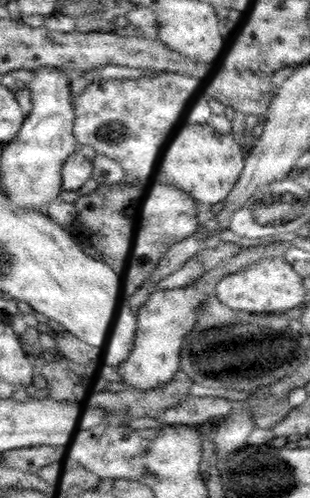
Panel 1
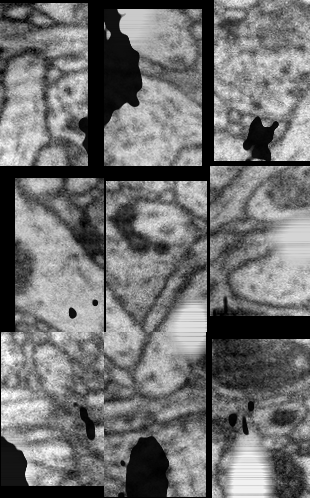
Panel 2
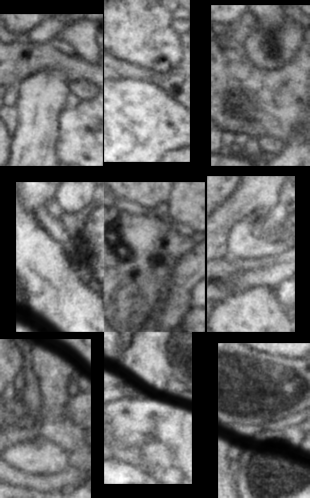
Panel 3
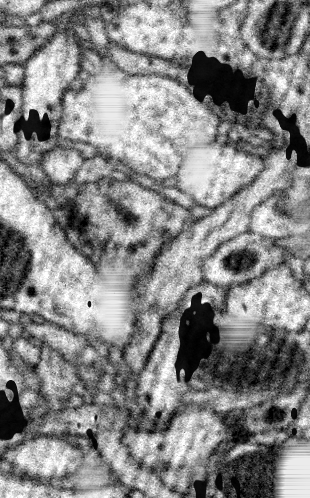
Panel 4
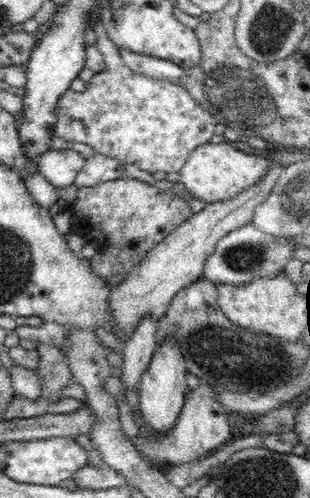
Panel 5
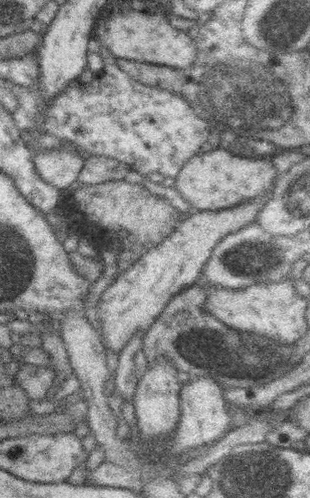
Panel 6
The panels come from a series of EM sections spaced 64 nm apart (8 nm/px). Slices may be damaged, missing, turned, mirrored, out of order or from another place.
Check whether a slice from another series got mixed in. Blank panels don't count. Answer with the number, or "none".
none

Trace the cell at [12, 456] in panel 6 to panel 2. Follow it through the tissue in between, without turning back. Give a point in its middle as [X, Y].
[57, 454]

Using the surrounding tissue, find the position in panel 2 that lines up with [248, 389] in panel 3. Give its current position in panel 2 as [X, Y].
[252, 365]

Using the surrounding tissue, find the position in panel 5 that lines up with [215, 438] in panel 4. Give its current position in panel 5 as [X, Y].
[217, 441]

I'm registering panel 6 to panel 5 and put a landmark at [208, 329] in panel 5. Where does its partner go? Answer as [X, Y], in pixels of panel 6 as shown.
[202, 332]

